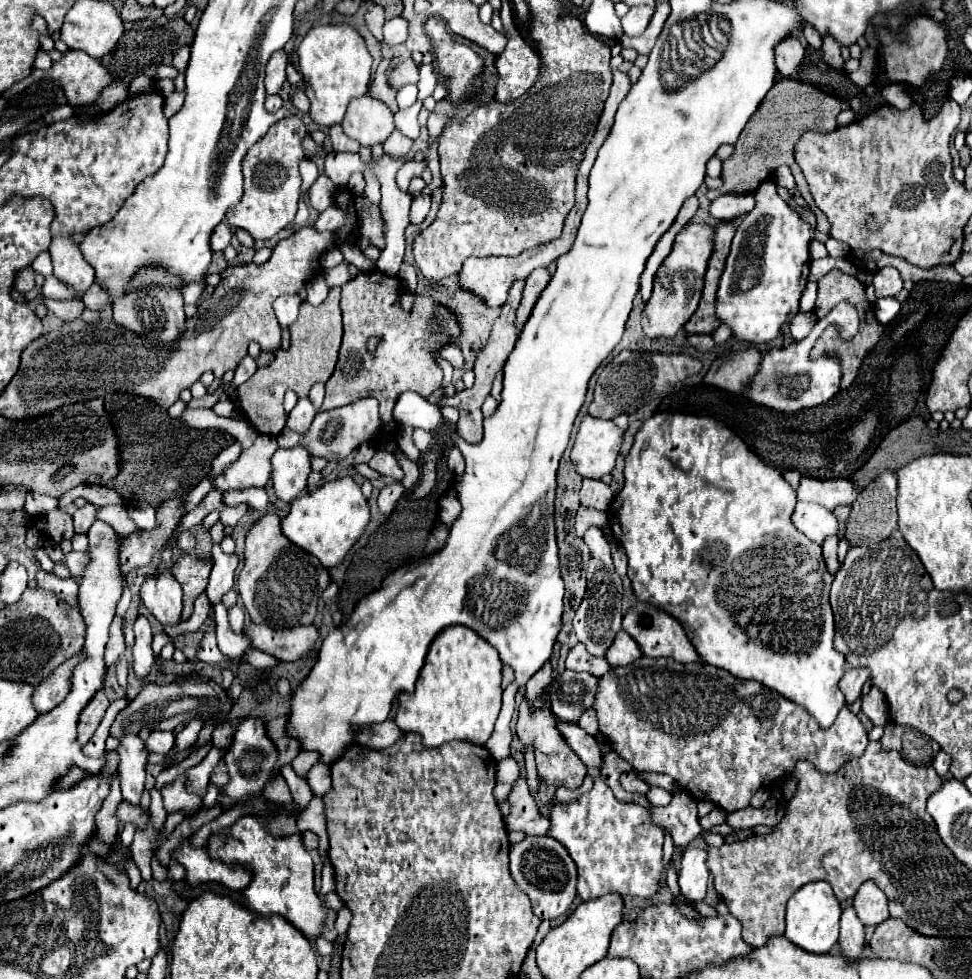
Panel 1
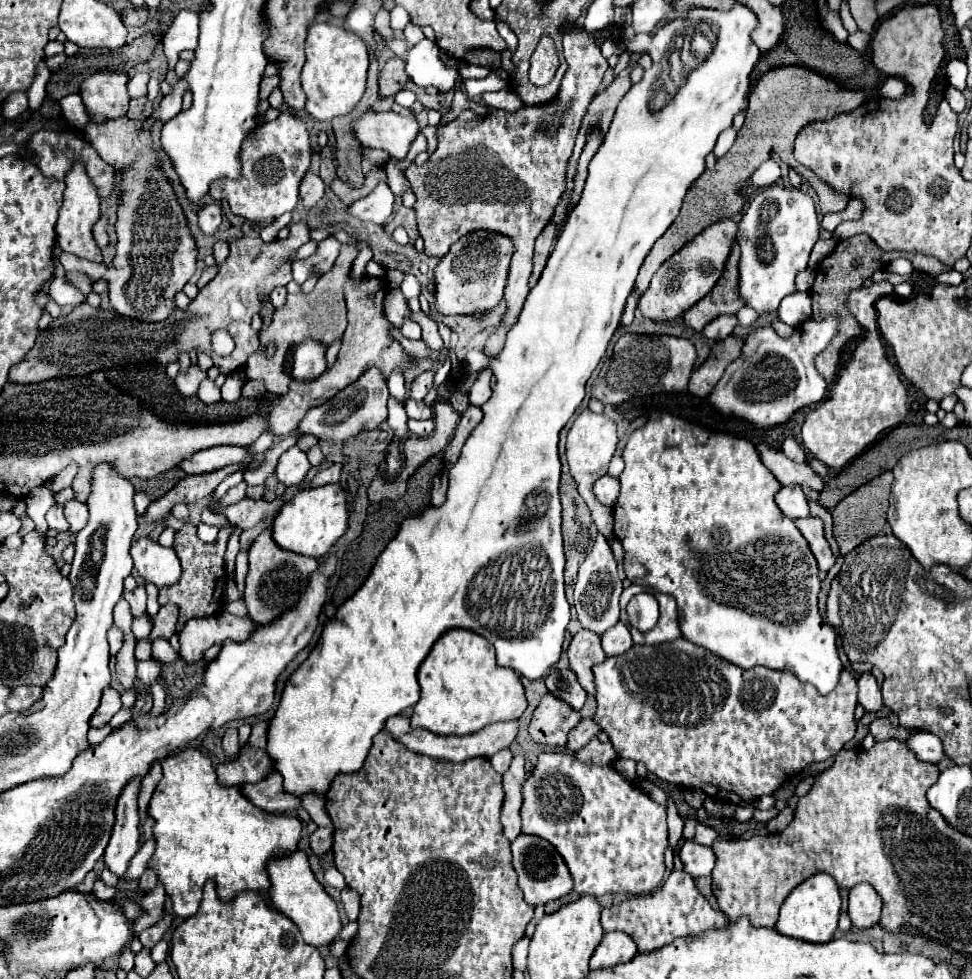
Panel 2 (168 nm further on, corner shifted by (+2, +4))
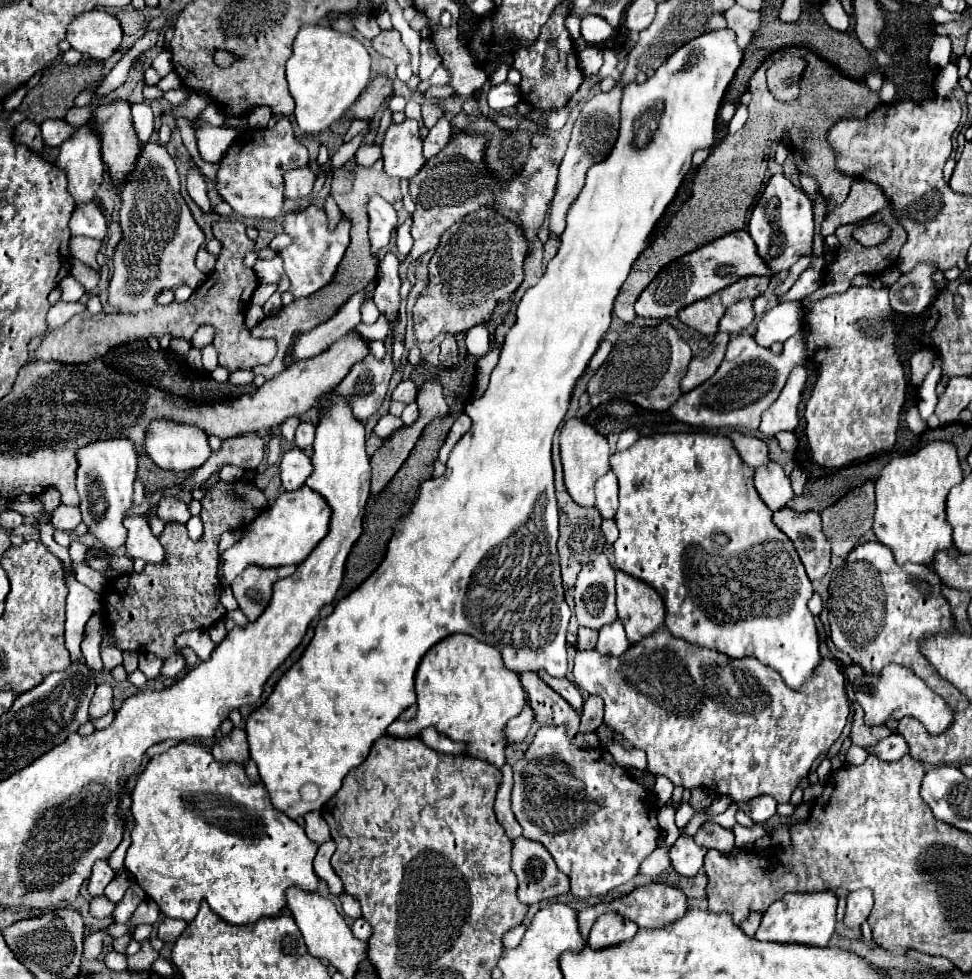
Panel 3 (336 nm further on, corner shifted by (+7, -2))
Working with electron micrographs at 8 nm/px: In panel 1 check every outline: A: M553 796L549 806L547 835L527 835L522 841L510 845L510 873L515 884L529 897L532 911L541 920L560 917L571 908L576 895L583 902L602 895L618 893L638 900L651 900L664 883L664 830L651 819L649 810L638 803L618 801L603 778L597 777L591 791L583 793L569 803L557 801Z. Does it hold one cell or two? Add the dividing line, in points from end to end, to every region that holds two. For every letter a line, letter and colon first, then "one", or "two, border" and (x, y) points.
A: two, border (546, 835), (554, 838), (566, 850), (574, 862), (576, 869), (576, 894)

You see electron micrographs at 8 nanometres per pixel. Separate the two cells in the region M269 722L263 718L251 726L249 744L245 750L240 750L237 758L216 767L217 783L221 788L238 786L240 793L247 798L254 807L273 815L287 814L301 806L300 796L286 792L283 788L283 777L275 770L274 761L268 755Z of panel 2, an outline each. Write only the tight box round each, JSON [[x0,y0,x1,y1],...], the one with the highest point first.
[[216,718,275,788],[238,772,301,815]]

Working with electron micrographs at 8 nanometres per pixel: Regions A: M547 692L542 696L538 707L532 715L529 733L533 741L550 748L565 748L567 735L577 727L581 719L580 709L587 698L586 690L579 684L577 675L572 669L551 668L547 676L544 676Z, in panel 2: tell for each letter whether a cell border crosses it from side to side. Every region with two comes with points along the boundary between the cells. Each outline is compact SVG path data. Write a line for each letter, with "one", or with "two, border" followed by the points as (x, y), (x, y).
A: two, border (547, 692), (557, 696), (578, 712)

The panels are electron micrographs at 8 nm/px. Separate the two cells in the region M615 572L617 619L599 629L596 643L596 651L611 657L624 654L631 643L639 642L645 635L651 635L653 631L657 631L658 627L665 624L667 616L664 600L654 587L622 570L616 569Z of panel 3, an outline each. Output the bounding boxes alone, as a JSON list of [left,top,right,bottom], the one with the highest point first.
[[615,569,667,643],[596,618,630,656]]

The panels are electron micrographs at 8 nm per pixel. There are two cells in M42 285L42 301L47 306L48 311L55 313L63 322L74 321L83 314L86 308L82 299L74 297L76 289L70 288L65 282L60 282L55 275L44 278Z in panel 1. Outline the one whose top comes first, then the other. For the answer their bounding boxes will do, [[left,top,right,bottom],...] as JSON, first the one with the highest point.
[[40,275,76,300],[43,297,86,322]]

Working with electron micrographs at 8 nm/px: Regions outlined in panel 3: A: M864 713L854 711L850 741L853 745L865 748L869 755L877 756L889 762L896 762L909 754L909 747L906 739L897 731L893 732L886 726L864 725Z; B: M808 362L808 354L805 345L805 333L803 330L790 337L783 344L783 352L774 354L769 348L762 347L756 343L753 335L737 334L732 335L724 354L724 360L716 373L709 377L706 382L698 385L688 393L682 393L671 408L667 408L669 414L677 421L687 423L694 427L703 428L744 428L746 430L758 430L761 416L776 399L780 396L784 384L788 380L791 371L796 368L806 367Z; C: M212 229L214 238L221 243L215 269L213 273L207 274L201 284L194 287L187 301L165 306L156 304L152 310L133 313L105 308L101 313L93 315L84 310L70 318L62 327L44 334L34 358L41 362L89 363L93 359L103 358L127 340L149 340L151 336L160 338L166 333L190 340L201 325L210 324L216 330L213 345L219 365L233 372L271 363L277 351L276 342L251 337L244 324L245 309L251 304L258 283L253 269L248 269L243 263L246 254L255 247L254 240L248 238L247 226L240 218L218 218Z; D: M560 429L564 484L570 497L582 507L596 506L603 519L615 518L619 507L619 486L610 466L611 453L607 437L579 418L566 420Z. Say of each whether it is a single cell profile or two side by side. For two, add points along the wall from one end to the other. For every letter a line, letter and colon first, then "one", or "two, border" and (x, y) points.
A: two, border (892, 731), (888, 736), (865, 748)
B: one
C: one
D: two, border (610, 470), (605, 472), (594, 484), (595, 505)

